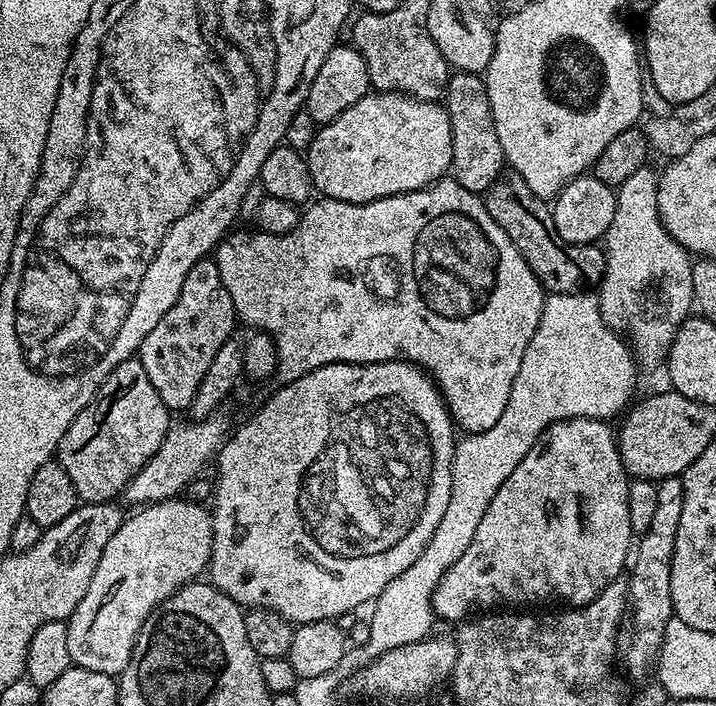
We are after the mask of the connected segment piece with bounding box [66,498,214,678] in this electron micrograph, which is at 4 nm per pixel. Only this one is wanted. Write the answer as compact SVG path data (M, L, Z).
M185 498L159 500L157 504L141 507L129 515L118 526L114 538L106 542L106 550L102 550L102 558L98 562L98 570L94 570L94 578L90 582L90 590L86 590L86 598L78 602L74 614L66 623L66 643L70 649L73 665L86 670L94 670L98 674L116 678L126 670L132 657L134 642L146 622L146 618L168 596L173 596L184 584L191 584L197 579L200 571L209 567L212 559L212 533L214 516L200 504Z

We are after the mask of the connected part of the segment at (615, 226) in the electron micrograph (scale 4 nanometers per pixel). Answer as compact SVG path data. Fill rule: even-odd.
M645 166L634 170L615 189L614 222L602 241L606 253L604 277L596 294L606 323L627 332L630 347L644 367L660 365L667 359L677 330L689 319L694 306L693 257L666 230L658 214L657 169Z

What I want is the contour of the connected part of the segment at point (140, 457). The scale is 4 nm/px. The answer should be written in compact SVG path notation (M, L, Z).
M139 358L122 362L109 372L96 397L66 430L58 449L58 463L70 474L77 497L85 504L115 501L154 450L162 446L170 427L168 416L170 410L158 398Z

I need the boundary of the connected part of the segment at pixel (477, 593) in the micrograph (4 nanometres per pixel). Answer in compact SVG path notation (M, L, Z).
M588 424L586 428L582 428L580 436L582 438L576 440L578 444L586 444L588 438L594 440L594 444L596 444L596 438L598 438L598 444L602 444L602 440L608 440L608 446L598 446L598 454L600 456L608 454L608 458L602 458L598 462L598 466L596 466L596 462L590 462L590 460L584 458L582 460L584 464L580 464L580 466L570 464L570 470L568 470L570 476L562 476L566 480L544 480L544 466L540 466L542 464L540 462L540 448L531 448L526 454L526 458L522 458L522 462L518 462L518 466L514 466L514 474L510 474L510 478L506 478L506 482L502 482L502 486L498 486L498 494L494 494L490 506L486 506L486 514L482 518L481 524L478 525L478 531L474 533L474 539L470 542L466 554L462 554L462 558L458 558L458 562L454 562L454 566L450 566L450 570L444 575L442 582L438 582L438 586L432 595L432 610L441 621L463 621L469 615L468 608L492 610L497 606L516 606L512 604L548 604L551 600L557 600L558 603L564 604L560 606L580 608L584 604L589 604L594 598L598 598L598 594L602 594L602 590L606 590L606 586L610 586L610 582L621 579L623 572L620 571L623 570L624 563L626 563L626 568L630 560L630 553L634 548L634 533L630 526L630 506L628 505L628 482L630 477L627 470L624 469L624 463L620 457L620 446L615 431L606 434L606 426L600 428L600 426Z

